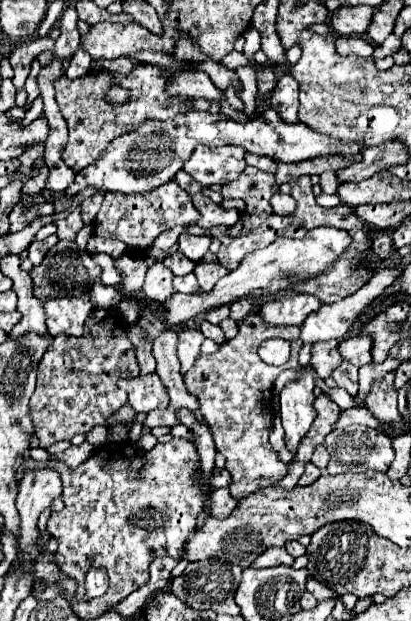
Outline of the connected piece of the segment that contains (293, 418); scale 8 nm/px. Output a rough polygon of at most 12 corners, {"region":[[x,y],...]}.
{"region":[[314,372],[280,392],[286,448],[296,454],[316,410]]}

